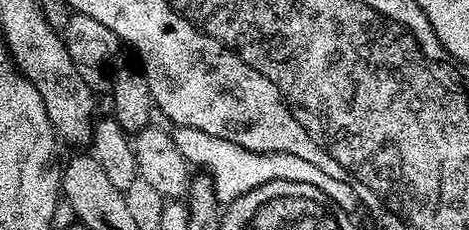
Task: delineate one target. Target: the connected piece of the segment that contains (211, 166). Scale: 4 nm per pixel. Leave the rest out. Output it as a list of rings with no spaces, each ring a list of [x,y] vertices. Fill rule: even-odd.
[[[176,127],[173,135],[177,150],[181,150],[188,165],[195,167],[196,164],[199,167],[196,169],[202,170],[211,177],[220,202],[230,202],[241,198],[241,194],[261,186],[265,182],[285,180],[287,182],[309,182],[313,186],[317,186],[317,190],[321,190],[332,196],[334,200],[339,201],[348,214],[354,213],[354,208],[360,207],[359,199],[355,196],[353,186],[349,186],[349,182],[329,178],[329,174],[325,174],[325,170],[313,166],[313,162],[305,162],[305,158],[297,158],[293,154],[285,154],[284,152],[264,154],[245,150],[225,138],[213,138],[213,134],[205,134],[205,130]]]

